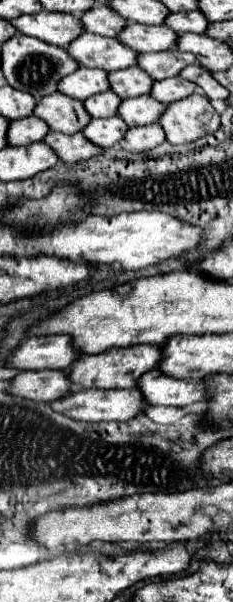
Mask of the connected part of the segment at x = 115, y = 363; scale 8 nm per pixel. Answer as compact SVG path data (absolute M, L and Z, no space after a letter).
M139 345L131 347L131 351L105 351L99 355L83 355L75 367L71 367L71 379L79 389L133 389L137 379L147 371L159 367L163 359L163 351L159 345Z

